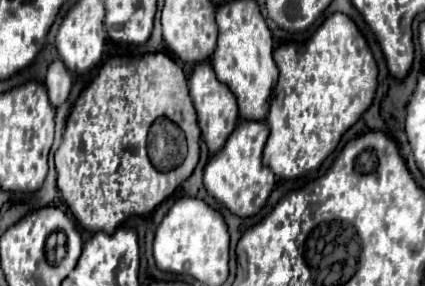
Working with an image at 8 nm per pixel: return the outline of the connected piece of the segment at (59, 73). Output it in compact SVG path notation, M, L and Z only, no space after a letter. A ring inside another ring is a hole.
M56 59L50 67L48 67L48 75L46 75L46 91L48 91L48 99L52 107L62 105L72 89L72 77L68 73L68 69L64 67L64 63L60 63L60 59Z

